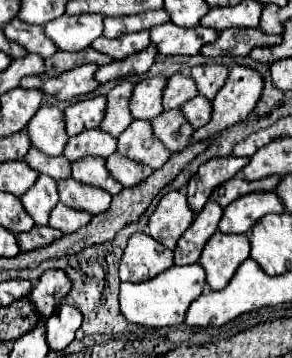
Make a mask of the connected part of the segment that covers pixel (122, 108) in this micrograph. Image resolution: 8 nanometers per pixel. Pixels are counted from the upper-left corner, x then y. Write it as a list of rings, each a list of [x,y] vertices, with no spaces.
[[[124,80],[108,92],[108,108],[100,128],[112,136],[120,136],[128,128],[128,124],[134,120],[130,114],[132,90],[134,90],[134,84]]]

